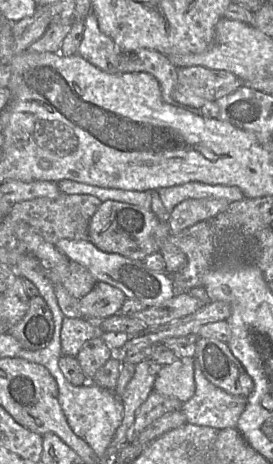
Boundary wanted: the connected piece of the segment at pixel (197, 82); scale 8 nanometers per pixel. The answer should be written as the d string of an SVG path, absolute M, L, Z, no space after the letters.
M203 66L180 67L178 68L177 81L172 97L182 105L200 108L209 101L216 101L223 96L233 93L243 84L237 76L228 71L209 69Z

